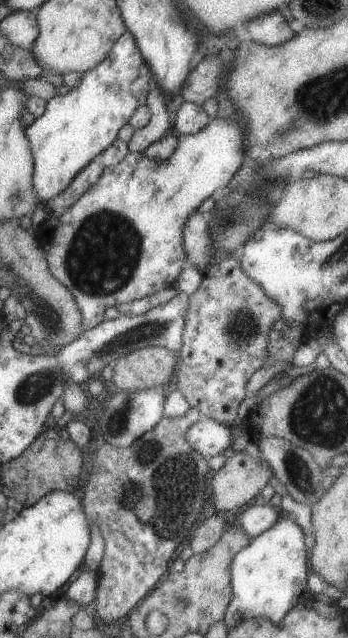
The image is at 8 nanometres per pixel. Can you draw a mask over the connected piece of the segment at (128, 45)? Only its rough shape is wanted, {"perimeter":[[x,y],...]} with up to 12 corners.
{"perimeter":[[127,30],[24,129],[39,202],[117,139],[154,81]]}

